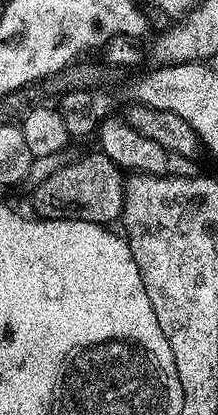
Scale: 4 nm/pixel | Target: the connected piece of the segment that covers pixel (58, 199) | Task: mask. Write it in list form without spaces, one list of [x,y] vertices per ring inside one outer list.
[[[101,152],[86,154],[75,162],[67,161],[52,176],[37,183],[34,189],[34,206],[43,219],[71,218],[85,222],[117,223],[122,216],[126,178],[124,171]]]

